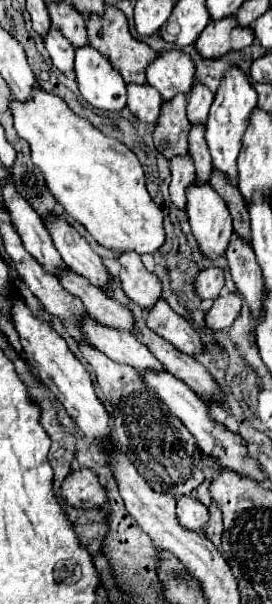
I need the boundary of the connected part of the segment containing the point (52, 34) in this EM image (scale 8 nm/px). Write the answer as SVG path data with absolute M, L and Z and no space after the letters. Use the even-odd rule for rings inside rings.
M51 27L47 31L47 35L43 37L45 49L49 51L53 65L63 71L67 77L73 75L73 55L75 55L75 47L67 41L67 37L63 37L63 33L55 27Z

